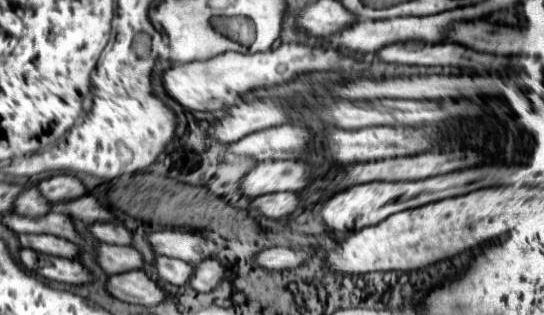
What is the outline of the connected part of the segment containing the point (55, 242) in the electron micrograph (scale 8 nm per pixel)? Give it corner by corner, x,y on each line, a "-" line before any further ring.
20,235
22,247
30,247
40,253
48,255
58,255
58,257
68,257
68,259
78,259
80,249
62,237
56,235

